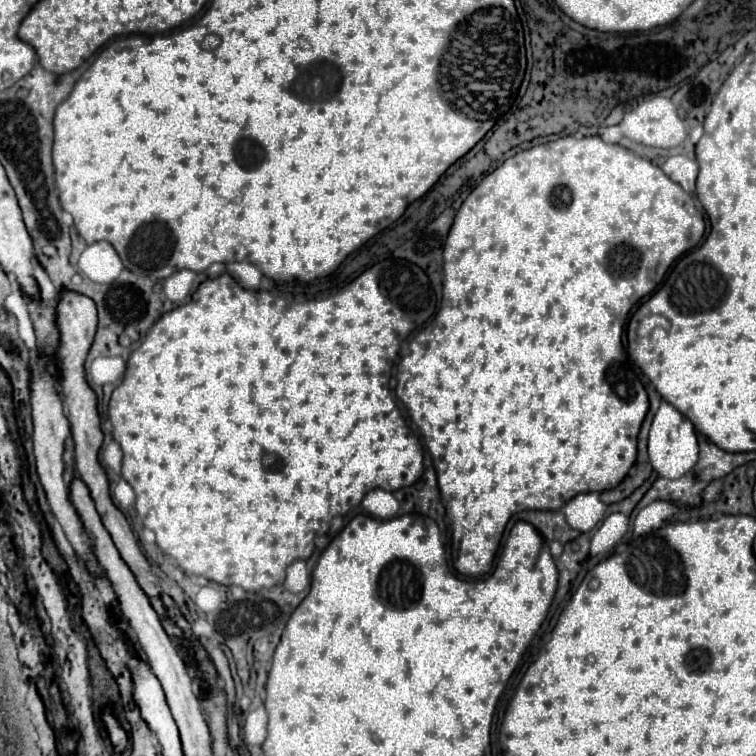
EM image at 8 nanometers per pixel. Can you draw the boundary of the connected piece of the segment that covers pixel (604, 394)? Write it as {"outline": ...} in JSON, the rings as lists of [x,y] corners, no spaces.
{"outline":[[[566,136],[556,142],[522,150],[490,172],[464,200],[444,246],[444,294],[440,310],[434,320],[412,338],[410,356],[402,358],[396,376],[396,396],[408,408],[410,418],[420,428],[432,454],[446,510],[445,555],[452,556],[451,565],[456,572],[480,578],[492,570],[506,522],[514,512],[560,510],[562,504],[582,492],[612,490],[626,478],[636,462],[636,438],[648,412],[648,394],[640,380],[634,380],[628,390],[628,362],[622,346],[626,320],[630,310],[658,288],[674,262],[698,246],[704,230],[706,222],[702,212],[698,212],[692,196],[684,192],[680,184],[674,184],[650,160],[644,160],[618,144],[606,144],[600,136]]]}

